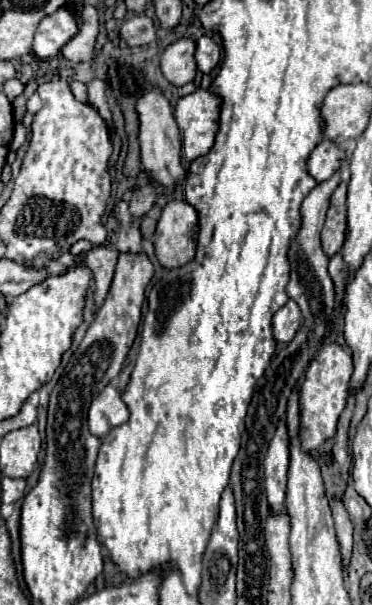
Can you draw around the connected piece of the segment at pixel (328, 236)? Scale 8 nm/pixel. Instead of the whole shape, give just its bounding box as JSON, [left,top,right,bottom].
[321,181,347,257]

